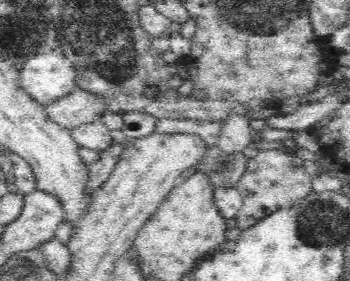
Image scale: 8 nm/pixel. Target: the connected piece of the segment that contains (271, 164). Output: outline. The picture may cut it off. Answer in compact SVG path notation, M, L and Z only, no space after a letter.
M281 149L260 150L256 157L248 160L246 173L235 187L244 200L242 211L235 218L236 228L244 231L275 210L294 206L298 199L313 191L311 181L312 176L306 171L304 160Z

